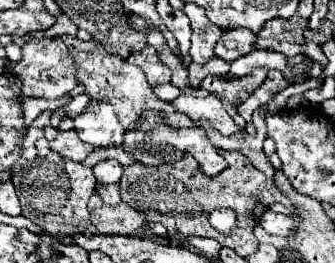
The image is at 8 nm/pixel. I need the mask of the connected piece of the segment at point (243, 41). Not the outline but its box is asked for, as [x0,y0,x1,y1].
[215,29,257,63]

